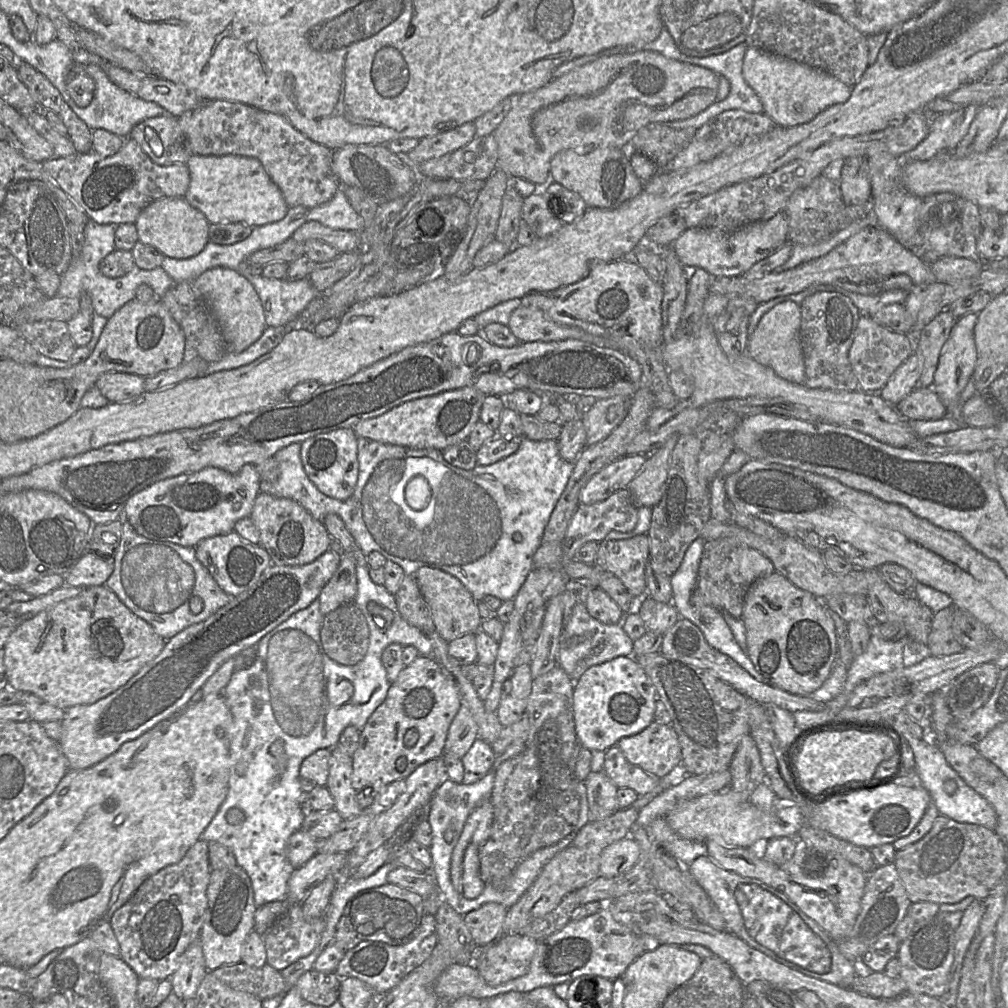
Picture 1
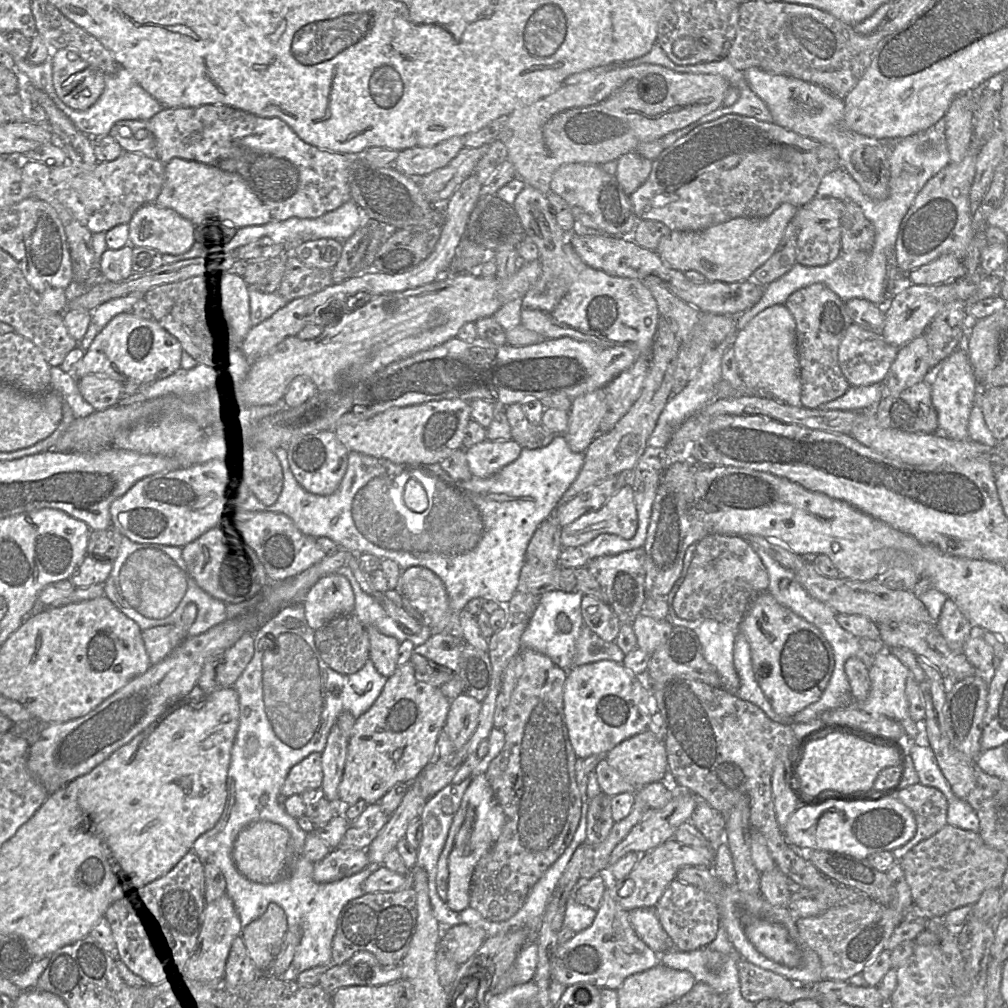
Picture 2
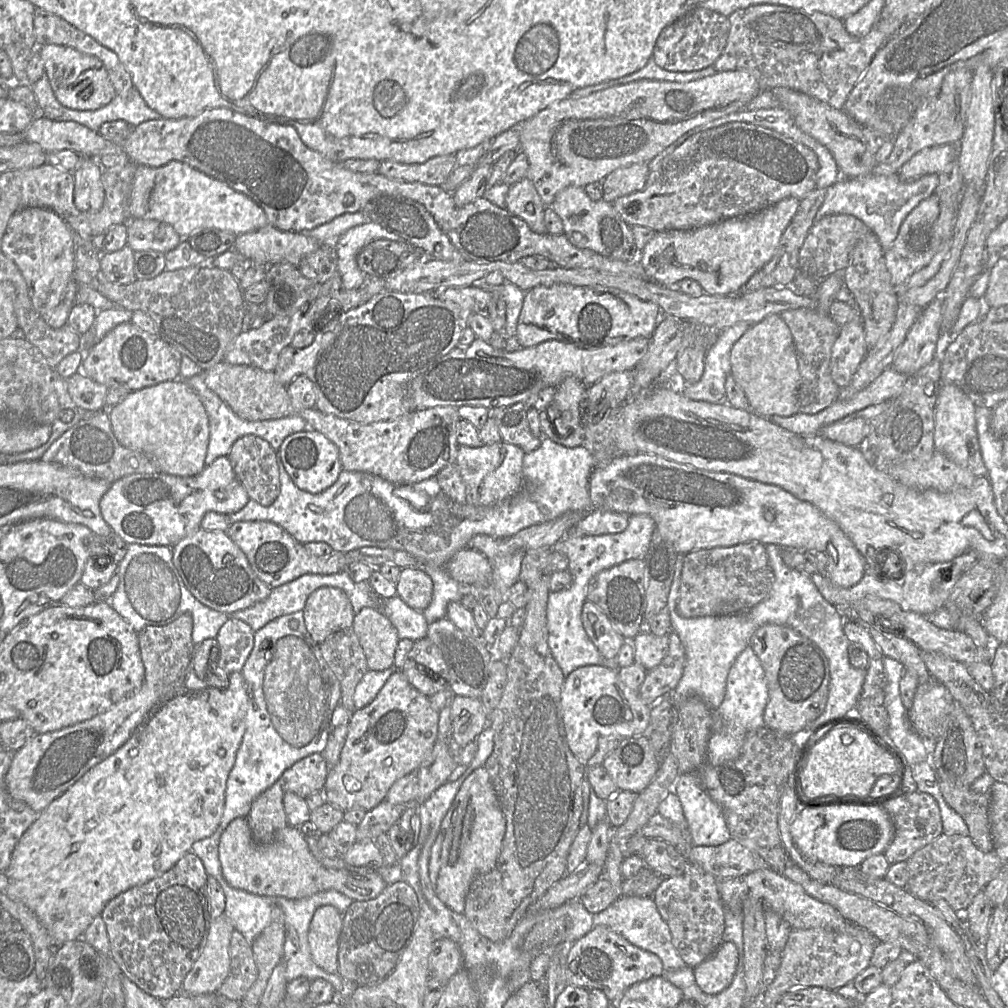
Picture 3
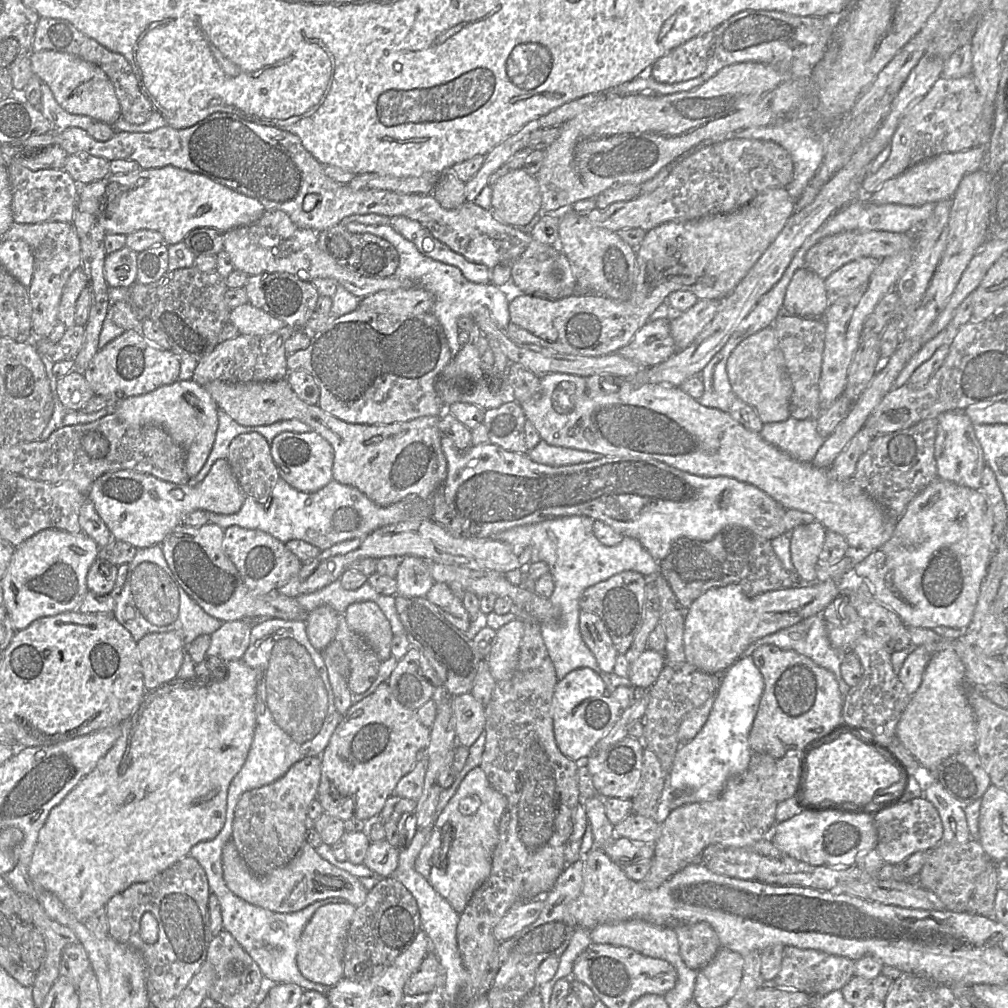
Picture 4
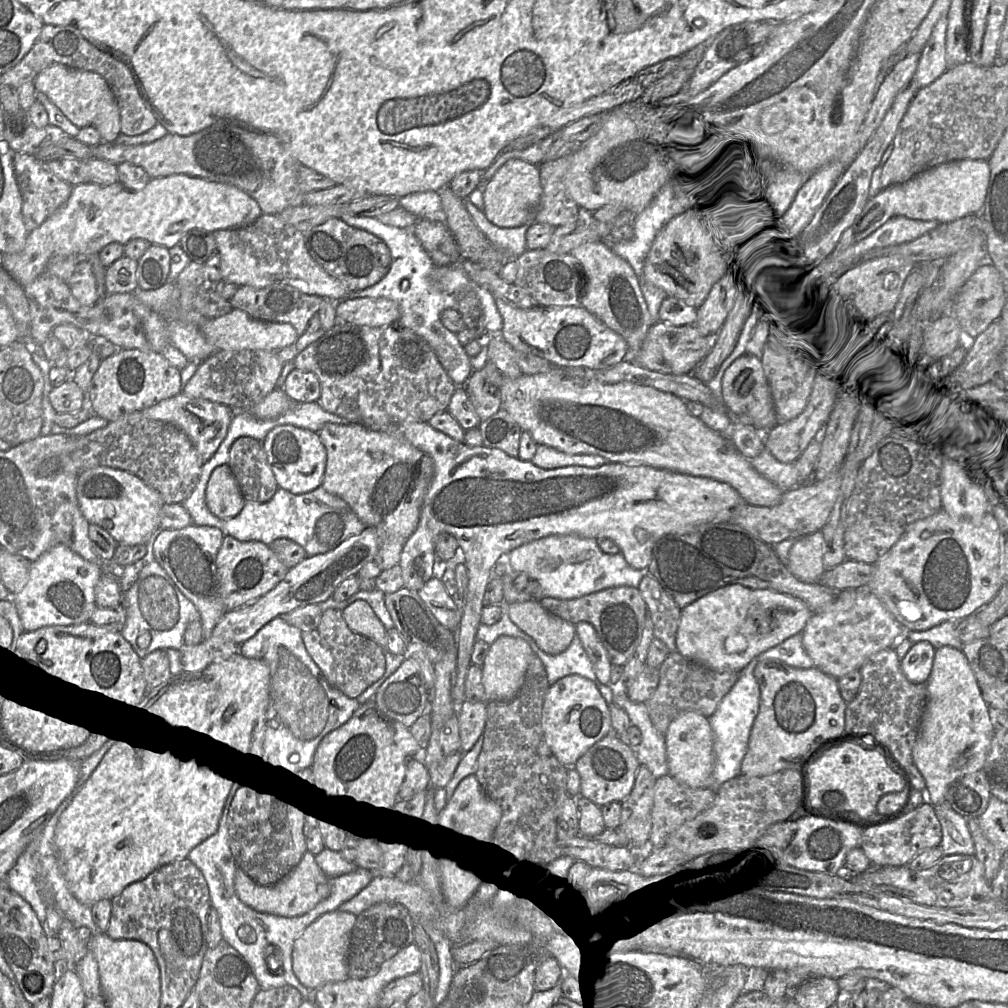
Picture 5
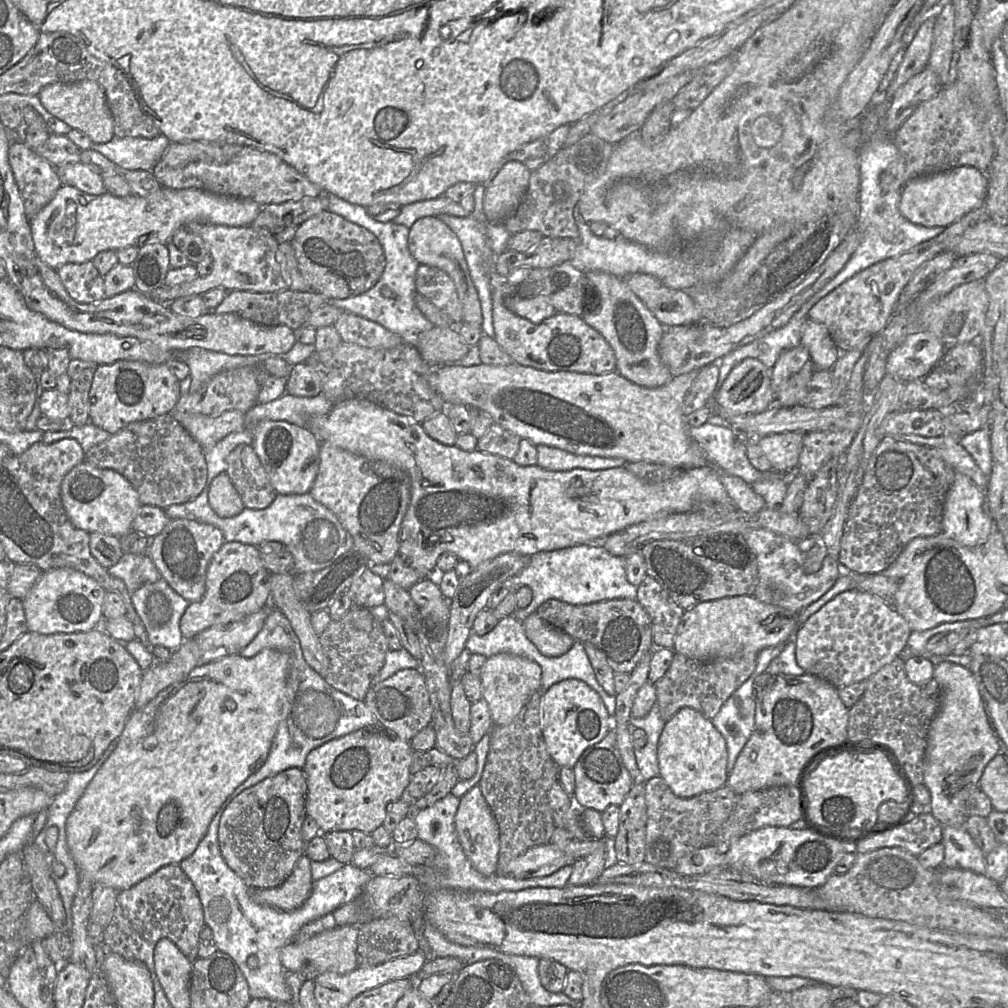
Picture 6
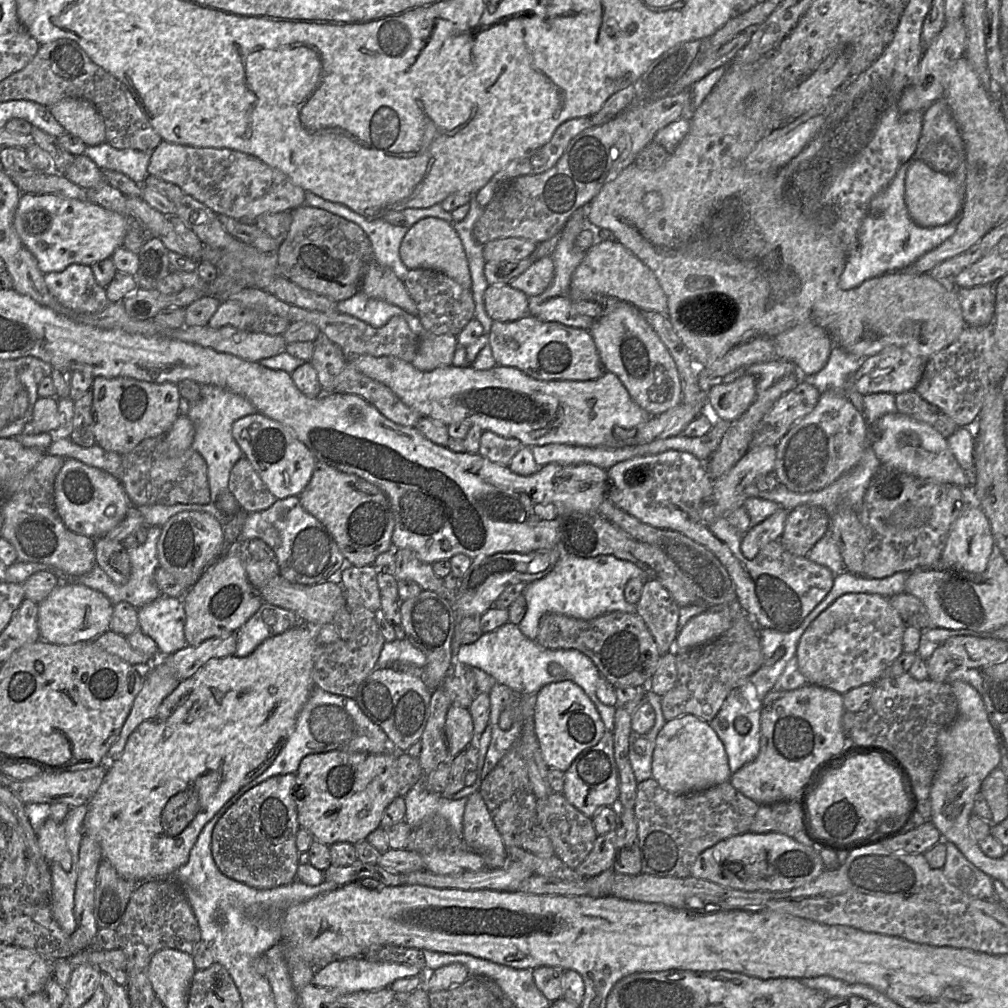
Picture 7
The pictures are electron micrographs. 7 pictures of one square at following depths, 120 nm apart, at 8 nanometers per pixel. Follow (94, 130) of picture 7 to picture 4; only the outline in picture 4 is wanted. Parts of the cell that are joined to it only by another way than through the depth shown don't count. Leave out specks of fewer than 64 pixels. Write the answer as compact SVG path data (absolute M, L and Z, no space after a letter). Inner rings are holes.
M52 50L33 52L30 61L33 74L49 86L55 100L65 111L89 116L108 125L112 125L121 116L114 85L99 66L78 56Z

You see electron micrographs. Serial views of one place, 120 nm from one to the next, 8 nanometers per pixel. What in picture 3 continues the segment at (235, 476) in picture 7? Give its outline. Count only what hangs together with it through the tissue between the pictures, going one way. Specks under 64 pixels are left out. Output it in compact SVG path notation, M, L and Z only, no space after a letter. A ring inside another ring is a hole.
M245 435L237 439L227 455L250 499L270 506L280 492L276 451L264 439Z

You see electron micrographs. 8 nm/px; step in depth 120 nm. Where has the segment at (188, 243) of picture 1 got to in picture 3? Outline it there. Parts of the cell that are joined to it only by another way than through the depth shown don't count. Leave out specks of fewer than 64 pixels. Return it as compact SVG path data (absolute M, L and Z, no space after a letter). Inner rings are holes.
M131 218L125 224L127 245L133 251L155 250L166 253L186 240L171 225L158 220Z

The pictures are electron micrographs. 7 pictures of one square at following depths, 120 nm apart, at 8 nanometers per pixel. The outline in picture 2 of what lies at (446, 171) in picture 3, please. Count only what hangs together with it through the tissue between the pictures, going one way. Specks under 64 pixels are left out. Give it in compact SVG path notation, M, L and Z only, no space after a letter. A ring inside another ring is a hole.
M454 136L433 147L414 147L400 151L393 166L419 184L422 177L447 166L463 148L463 137Z

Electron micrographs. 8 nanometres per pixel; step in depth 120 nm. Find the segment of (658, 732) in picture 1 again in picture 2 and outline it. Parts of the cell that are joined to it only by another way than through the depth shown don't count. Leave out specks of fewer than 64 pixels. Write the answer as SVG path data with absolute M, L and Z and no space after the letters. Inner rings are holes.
M648 729L617 744L605 759L635 788L660 781L668 769L665 742Z

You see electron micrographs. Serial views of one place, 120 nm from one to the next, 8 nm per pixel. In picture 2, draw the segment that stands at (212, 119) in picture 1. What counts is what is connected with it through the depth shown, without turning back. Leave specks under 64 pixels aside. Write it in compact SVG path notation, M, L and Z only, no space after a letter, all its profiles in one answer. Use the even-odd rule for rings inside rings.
M212 104L162 108L148 122L155 137L160 162L167 164L174 158L180 158L238 174L269 209L272 220L283 222L291 218L319 218L351 200L348 181L350 157L305 143L279 118L262 118L226 105Z

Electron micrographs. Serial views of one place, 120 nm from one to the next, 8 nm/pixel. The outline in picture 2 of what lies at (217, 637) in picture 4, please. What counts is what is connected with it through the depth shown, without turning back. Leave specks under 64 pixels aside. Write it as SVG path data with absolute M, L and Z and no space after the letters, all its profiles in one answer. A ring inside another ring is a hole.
M244 634L224 652L223 661L216 667L218 687L231 687L245 670L254 655L255 635Z

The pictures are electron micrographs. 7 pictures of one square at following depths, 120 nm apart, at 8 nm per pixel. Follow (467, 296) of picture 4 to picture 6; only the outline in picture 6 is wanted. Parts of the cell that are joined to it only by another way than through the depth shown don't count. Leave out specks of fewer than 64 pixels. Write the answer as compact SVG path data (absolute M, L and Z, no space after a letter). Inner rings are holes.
M323 193L320 196L328 201L327 210L329 212L338 214L346 220L358 224L373 233L382 245L386 259L383 274L372 288L354 297L329 299L328 305L374 321L400 335L405 343L415 346L419 334L431 329L434 325L423 316L415 304L415 295L419 294L416 291L415 276L420 264L408 249L410 229L393 222L382 223L376 221L369 216L364 207L351 204L337 196L328 194L324 196Z

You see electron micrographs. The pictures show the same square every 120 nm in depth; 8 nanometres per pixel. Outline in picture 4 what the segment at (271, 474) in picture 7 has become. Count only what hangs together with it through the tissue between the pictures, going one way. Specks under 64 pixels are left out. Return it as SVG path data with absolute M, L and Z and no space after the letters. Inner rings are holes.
M177 380L146 394L127 397L115 404L114 413L130 425L153 424L163 428L186 453L186 472L194 478L212 450L218 428L218 406L196 382ZM282 432L272 440L270 451L279 477L298 491L313 493L333 480L334 451L330 443L317 432Z

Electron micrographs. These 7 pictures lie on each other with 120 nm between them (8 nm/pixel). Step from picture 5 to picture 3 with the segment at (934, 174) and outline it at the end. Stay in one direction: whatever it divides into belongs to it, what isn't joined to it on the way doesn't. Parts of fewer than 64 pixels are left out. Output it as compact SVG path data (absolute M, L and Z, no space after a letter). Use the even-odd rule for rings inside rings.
M943 144L922 149L904 164L898 175L905 181L915 180L927 174L942 174L958 156L956 145Z

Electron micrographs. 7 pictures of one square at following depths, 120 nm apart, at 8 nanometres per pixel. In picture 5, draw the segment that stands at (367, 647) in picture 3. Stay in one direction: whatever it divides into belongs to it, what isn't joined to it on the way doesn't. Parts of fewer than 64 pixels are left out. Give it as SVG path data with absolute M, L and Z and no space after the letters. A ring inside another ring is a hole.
M363 600L353 602L343 610L343 617L354 633L369 638L388 651L387 630L367 602Z

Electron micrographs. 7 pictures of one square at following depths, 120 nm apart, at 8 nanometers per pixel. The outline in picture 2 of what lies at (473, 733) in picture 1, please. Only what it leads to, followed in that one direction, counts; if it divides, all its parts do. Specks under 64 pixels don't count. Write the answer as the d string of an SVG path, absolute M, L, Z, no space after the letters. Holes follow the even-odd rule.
M462 693L451 700L443 730L455 750L463 747L474 733L481 711L481 702Z

